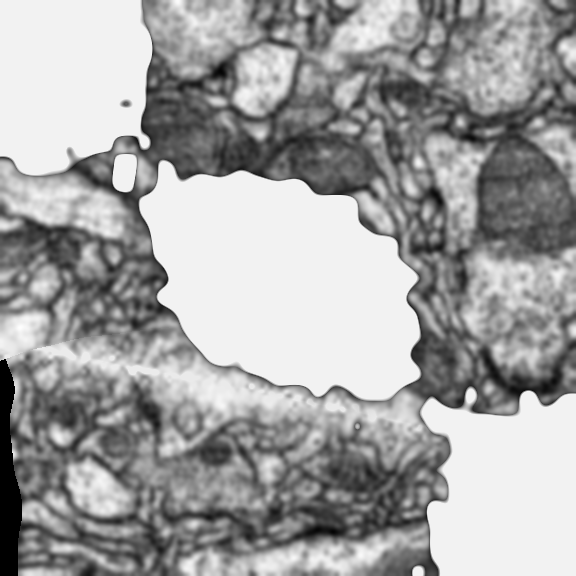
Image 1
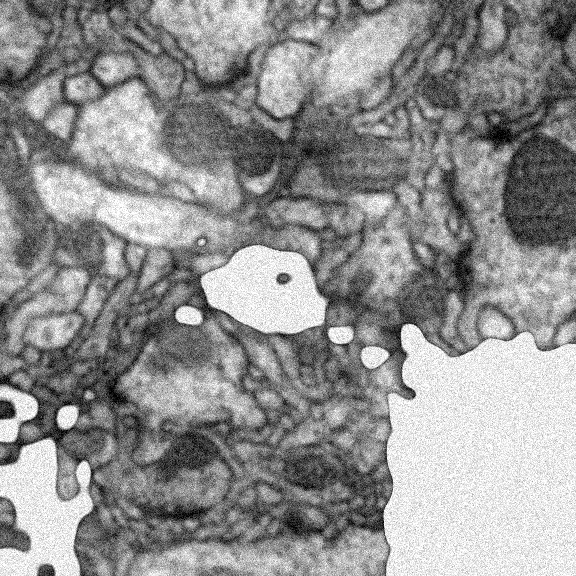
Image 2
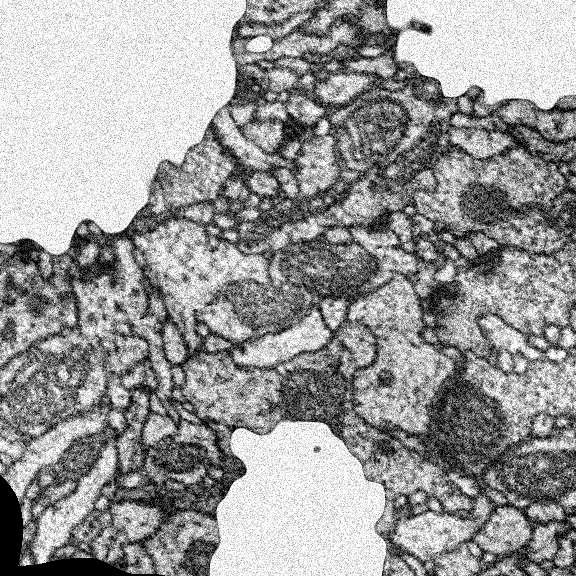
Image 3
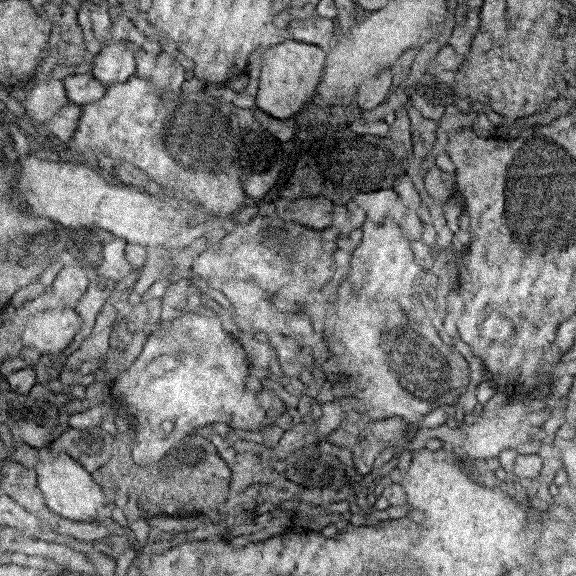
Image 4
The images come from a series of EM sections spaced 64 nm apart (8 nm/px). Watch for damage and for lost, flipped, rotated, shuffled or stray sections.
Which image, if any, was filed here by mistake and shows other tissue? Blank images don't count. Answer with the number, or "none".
3

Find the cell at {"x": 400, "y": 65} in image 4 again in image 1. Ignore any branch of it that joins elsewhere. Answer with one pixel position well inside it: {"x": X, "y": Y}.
{"x": 374, "y": 101}

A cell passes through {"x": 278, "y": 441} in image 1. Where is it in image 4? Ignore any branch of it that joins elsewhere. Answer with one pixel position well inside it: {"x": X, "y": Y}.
{"x": 272, "y": 435}

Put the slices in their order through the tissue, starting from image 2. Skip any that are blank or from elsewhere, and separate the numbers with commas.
2, 4, 1

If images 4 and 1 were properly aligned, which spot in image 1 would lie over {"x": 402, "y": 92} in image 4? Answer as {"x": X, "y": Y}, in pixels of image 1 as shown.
{"x": 377, "y": 92}

